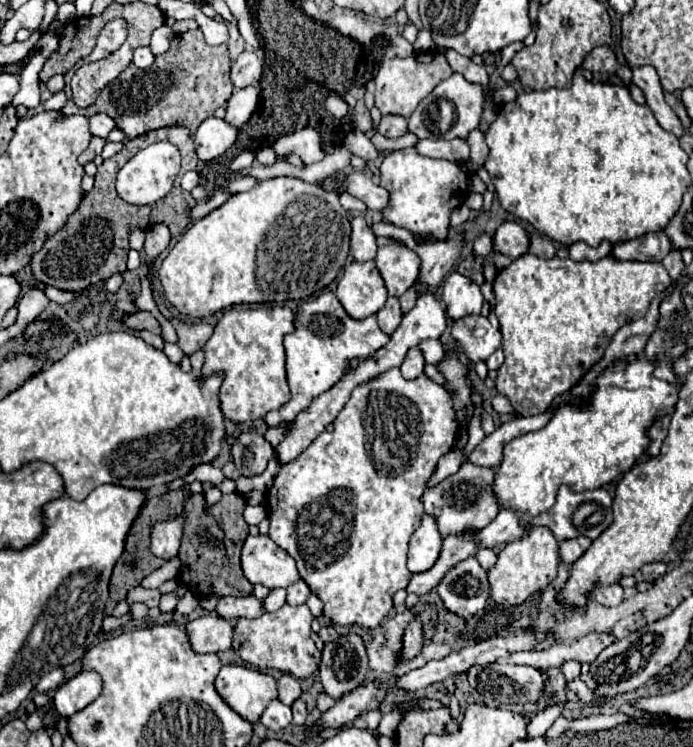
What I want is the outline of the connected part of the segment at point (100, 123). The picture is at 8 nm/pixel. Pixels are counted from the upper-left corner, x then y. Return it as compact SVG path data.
M95 114L89 118L91 120L91 134L107 138L109 132L115 128L115 120L109 118L107 114Z

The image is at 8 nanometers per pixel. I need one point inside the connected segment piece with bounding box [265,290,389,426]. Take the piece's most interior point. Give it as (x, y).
(318, 352)

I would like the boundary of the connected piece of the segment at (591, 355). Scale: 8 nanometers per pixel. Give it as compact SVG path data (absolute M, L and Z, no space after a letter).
M533 254L519 256L509 268L497 274L493 284L493 292L497 296L495 314L503 332L501 348L505 352L505 362L497 372L499 394L507 396L513 410L521 416L545 412L557 396L569 392L585 376L585 372L603 358L605 348L619 326L625 326L635 318L643 318L653 298L669 284L671 276L661 262L621 262L607 256L599 262L577 264L569 258L541 260Z

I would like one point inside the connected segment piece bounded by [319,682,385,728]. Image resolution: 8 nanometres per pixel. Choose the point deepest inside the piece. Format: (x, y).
(365, 698)

